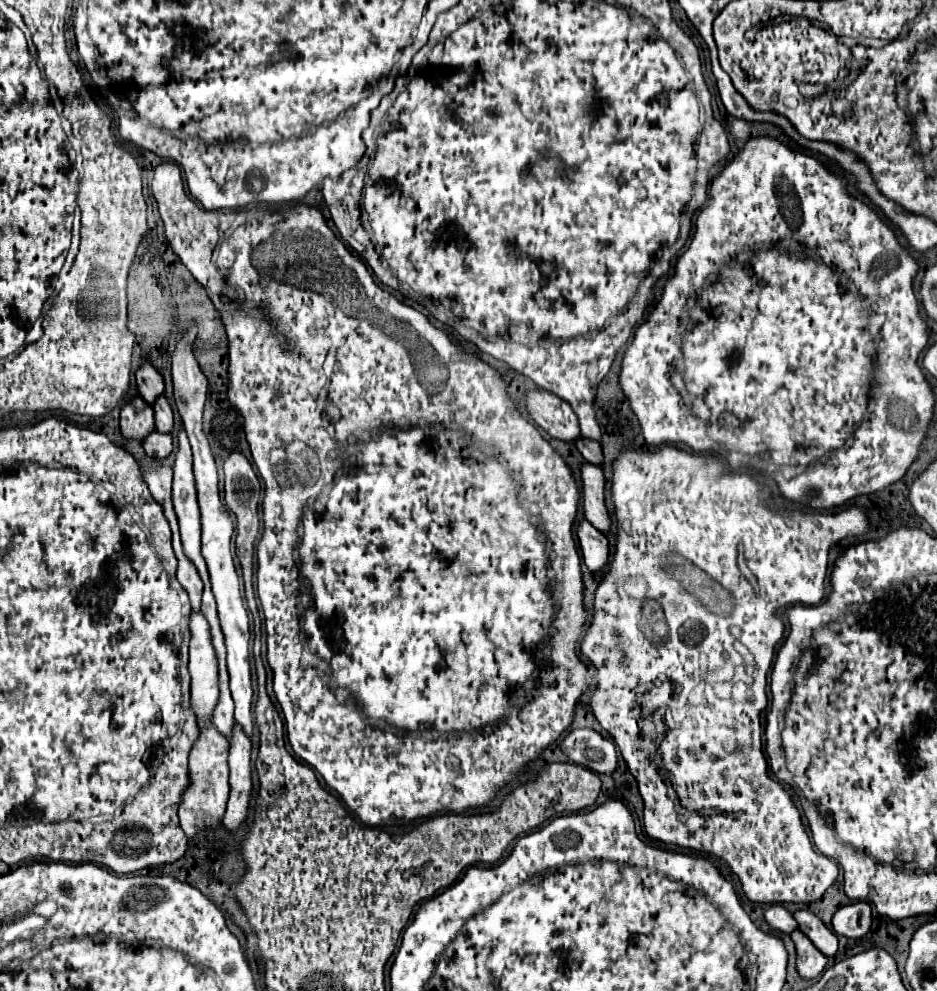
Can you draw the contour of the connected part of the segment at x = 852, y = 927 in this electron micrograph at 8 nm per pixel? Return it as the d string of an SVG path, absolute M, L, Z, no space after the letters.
M852 902L842 906L832 918L834 932L846 938L862 938L870 930L870 924L872 912L868 902Z

